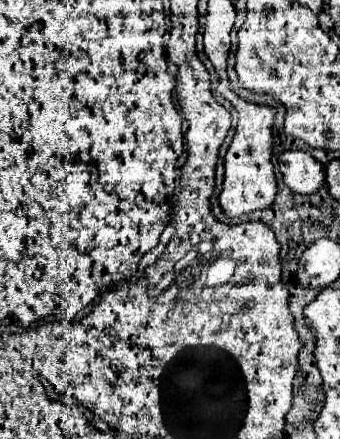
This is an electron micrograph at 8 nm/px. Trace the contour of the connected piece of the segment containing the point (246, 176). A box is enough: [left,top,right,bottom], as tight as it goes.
[217,73,277,217]

